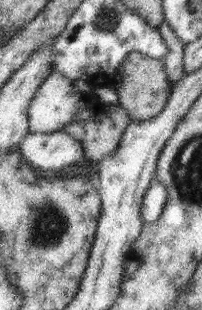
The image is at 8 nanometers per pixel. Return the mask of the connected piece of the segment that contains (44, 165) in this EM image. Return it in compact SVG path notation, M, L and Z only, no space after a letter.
M61 130L54 133L28 132L20 142L19 152L23 159L40 174L42 171L48 171L44 175L60 174L64 167L85 164L85 155L81 143Z

